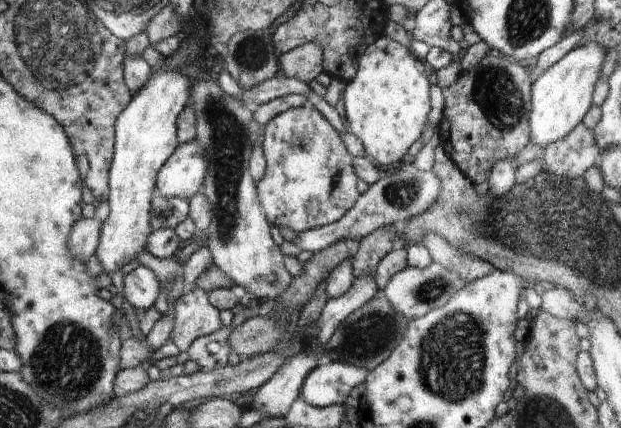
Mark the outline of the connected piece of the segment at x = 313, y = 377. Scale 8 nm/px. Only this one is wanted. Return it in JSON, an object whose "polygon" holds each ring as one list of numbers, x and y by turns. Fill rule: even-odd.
{"polygon":[[330,361,312,369,300,389,301,399,311,407,326,408,342,405,352,388,366,381,368,369,348,365,344,361]]}

